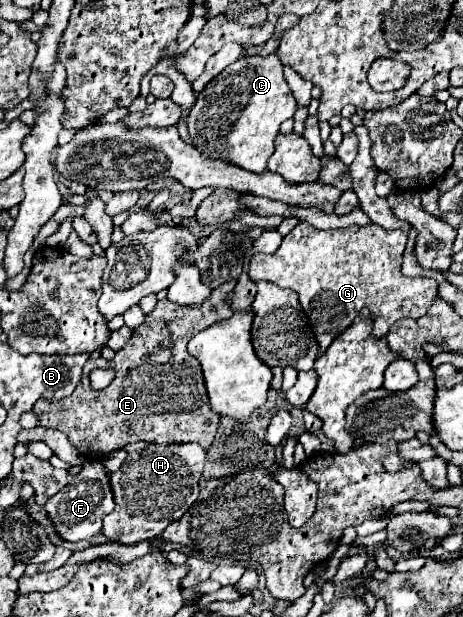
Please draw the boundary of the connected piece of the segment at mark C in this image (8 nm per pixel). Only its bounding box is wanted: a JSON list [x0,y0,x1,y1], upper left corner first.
[188,54,296,174]

